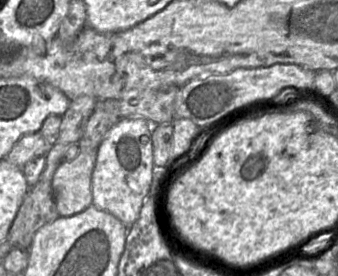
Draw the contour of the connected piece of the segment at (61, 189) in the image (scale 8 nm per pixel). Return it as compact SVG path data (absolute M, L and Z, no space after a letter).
M97 149L80 150L71 161L62 161L52 179L52 192L58 214L70 217L92 205L92 173Z

